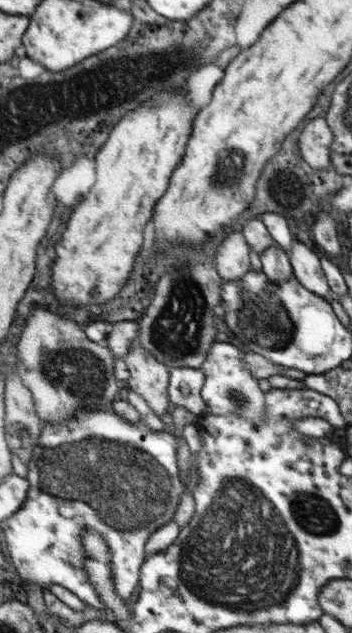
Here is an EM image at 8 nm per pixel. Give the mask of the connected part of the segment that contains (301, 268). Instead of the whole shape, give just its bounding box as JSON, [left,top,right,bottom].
[288,241,329,299]

